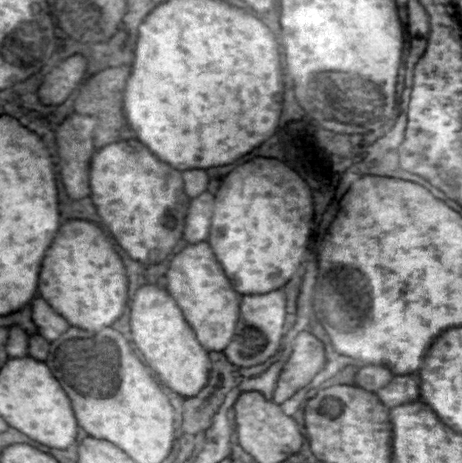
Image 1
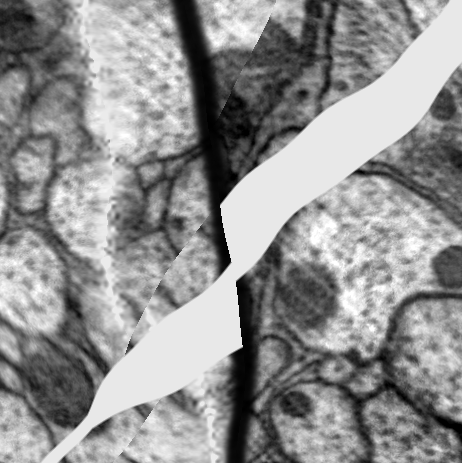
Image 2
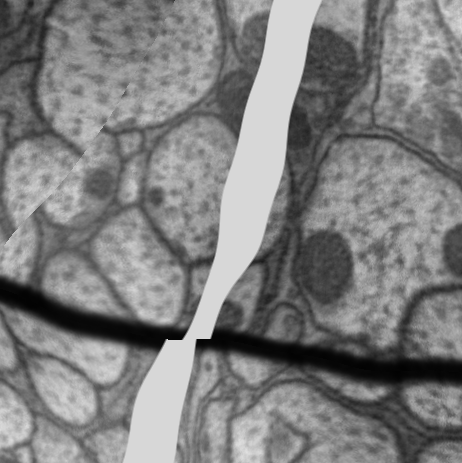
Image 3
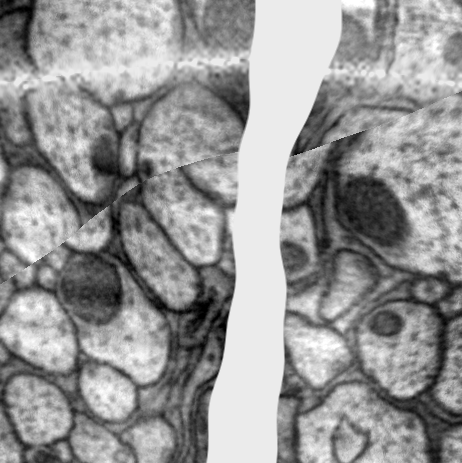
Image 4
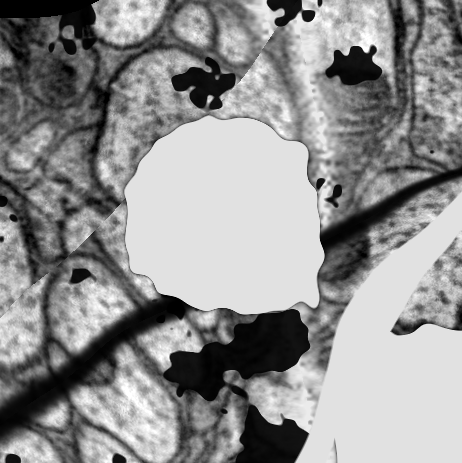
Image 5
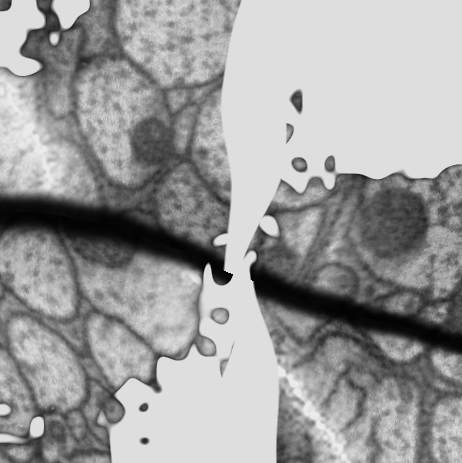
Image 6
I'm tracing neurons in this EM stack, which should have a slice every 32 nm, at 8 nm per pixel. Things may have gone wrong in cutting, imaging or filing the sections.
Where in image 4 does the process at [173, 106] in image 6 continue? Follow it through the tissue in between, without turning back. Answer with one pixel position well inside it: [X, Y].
[122, 116]

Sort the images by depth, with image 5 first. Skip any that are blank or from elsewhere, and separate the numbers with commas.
5, 1, 3, 4, 2, 6

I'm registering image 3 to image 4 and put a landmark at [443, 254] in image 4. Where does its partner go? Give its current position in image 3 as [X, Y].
[369, 315]

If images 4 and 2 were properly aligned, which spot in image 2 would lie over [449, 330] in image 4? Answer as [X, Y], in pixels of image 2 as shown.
[368, 413]

